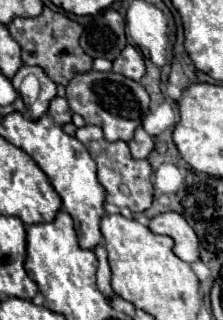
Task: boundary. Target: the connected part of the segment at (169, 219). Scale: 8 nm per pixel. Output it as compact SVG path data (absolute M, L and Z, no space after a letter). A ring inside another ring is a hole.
M162 213L158 217L154 217L150 221L150 231L158 233L158 235L168 235L174 239L176 247L174 253L186 261L186 263L194 263L200 259L200 241L196 239L196 233L192 231L192 227L186 223L186 219L180 213Z

